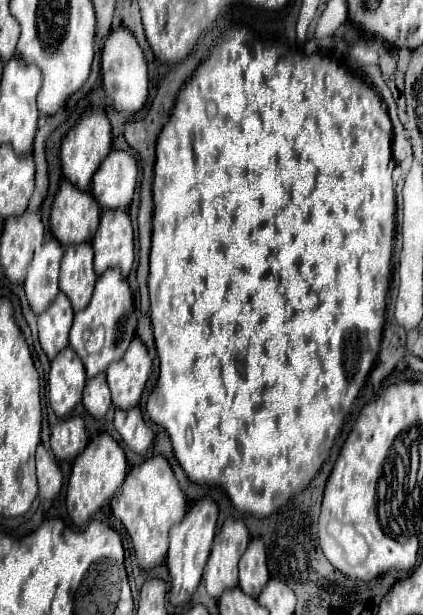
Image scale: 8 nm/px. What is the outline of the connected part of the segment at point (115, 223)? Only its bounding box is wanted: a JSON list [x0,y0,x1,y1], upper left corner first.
[92,211,134,277]

